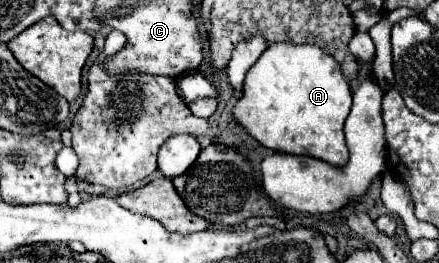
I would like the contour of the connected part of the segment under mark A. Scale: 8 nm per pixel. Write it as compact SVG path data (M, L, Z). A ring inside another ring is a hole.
M274 44L246 74L242 98L234 106L234 118L266 148L344 166L348 162L344 120L350 114L350 106L352 90L332 56L310 44Z

